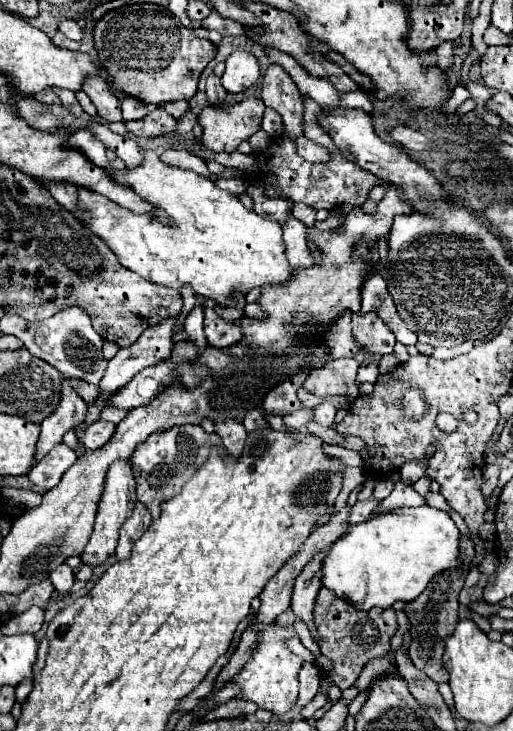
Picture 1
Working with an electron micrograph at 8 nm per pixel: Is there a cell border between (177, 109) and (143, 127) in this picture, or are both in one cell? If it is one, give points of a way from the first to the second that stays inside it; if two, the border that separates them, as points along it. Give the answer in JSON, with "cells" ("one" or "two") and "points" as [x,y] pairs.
{"cells":"two","points":[[158,109],[164,110],[167,114],[174,116],[178,120]]}

